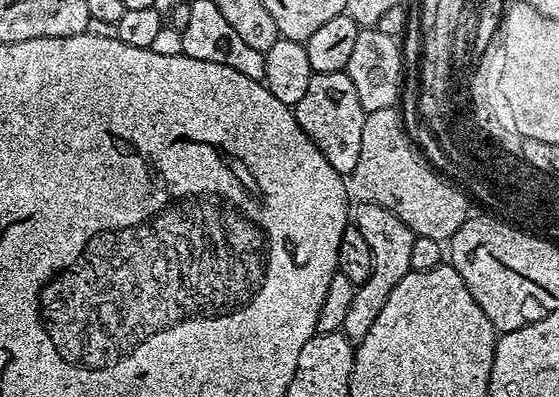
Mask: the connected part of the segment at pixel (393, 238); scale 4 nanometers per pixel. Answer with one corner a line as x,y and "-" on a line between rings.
357,203
352,210
352,222
364,240
368,240
368,248
372,248
372,276
368,276
368,280
355,289
341,329
351,344
357,344
364,340
364,336
368,336
368,328
376,324
376,316
380,316
380,308
384,308
392,288
396,288
396,284
400,284
400,280
410,273
409,256
412,255
416,236
407,228
404,220
388,212
388,208
380,208
380,204

